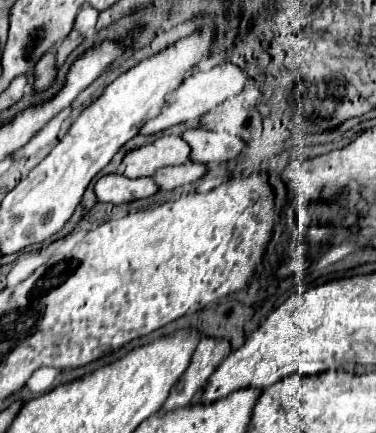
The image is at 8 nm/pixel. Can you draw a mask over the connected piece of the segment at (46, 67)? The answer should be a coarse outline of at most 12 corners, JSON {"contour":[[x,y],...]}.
{"contour":[[55,49],[33,67],[35,93],[47,91],[57,77]]}

